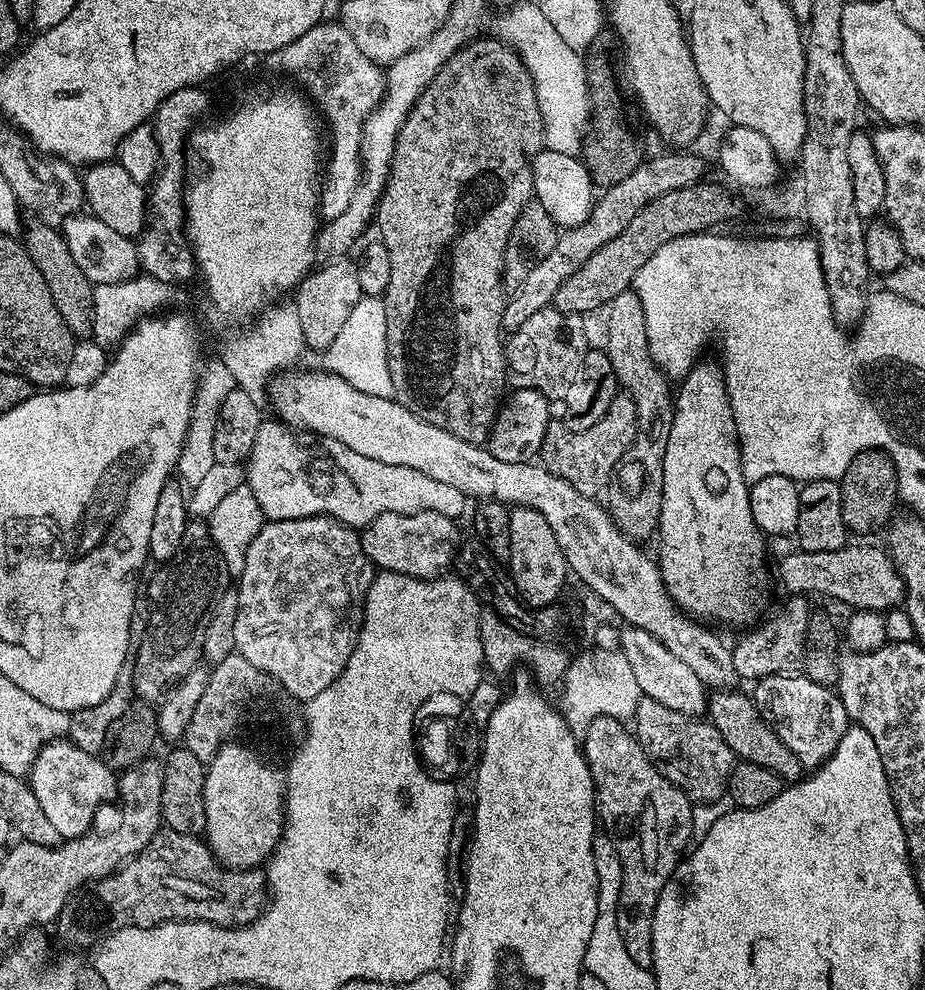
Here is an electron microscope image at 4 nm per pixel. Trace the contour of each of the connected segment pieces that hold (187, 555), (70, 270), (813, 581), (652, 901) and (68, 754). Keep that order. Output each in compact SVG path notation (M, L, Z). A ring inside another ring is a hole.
M189 519L186 526L186 534L182 538L182 546L180 547L180 553L172 560L169 560L166 564L161 564L155 570L156 573L152 576L152 581L148 584L148 593L146 593L146 599L150 605L148 609L148 625L146 626L146 634L142 638L142 646L138 650L138 654L134 658L134 671L132 673L132 690L133 693L141 700L147 700L149 702L159 702L164 699L164 695L173 686L176 685L182 677L187 674L191 668L197 667L202 660L202 634L206 634L206 622L210 618L213 606L216 605L216 599L224 593L225 588L229 587L230 577L228 574L228 567L226 562L222 558L222 554L216 549L216 544L212 540L211 534L208 533L207 523L203 520Z
M31 221L31 225L25 227L22 243L30 254L34 266L42 273L42 278L46 281L46 286L50 289L50 296L54 301L54 306L58 309L58 314L62 315L62 320L71 330L72 334L78 338L89 337L92 333L93 324L93 285L86 278L86 274L78 267L78 262L71 257L69 247L66 246L64 235L59 229L50 227L40 221Z
M854 542L834 551L795 551L786 555L778 564L778 580L786 590L785 593L803 596L809 594L808 592L822 594L857 611L886 612L886 609L895 605L897 607L903 601L904 583L883 547L860 545Z
M599 716L586 726L582 737L584 757L596 787L596 803L598 820L603 831L612 839L614 850L622 862L622 890L618 894L618 934L622 934L622 942L626 946L626 954L638 962L638 966L651 969L654 958L654 910L658 906L658 898L662 894L662 886L672 876L676 865L680 863L689 847L692 837L693 801L674 782L659 772L650 762L650 758L642 750L635 735L626 729L625 721L615 720L612 716Z
M67 738L45 744L34 758L26 779L50 826L58 830L61 838L80 836L87 832L92 827L96 809L105 802L115 801L118 796L117 773L104 765L99 755L78 750L78 746Z

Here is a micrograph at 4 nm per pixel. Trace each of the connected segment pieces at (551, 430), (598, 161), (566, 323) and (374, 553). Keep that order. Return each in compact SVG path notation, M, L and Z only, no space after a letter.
M617 394L614 402L610 402L610 410L606 410L606 414L602 414L602 418L594 422L590 430L570 430L563 422L549 423L539 459L550 474L562 478L562 482L570 482L578 494L599 497L599 492L601 495L607 489L616 463L634 442L637 426L638 410L634 406L634 398Z
M603 42L593 44L587 49L583 61L591 120L583 142L582 159L586 170L592 176L593 185L605 189L622 182L622 178L630 178L630 174L638 170L640 161L645 159L646 152L636 145L636 136L628 125L628 116L624 113L624 100L620 97L620 84L616 81L616 72L612 69L607 46Z
M555 306L538 310L538 314L530 314L530 318L526 318L526 322L509 335L512 337L507 337L504 350L507 379L511 383L513 380L516 388L538 390L549 402L563 401L590 344L584 337L584 320L583 315L559 312Z
M387 512L376 516L368 523L362 532L364 553L370 558L370 562L381 572L393 572L394 574L406 574L419 580L435 580L436 577L445 575L448 568L458 556L458 543L460 532L456 529L457 521L446 514L437 512L415 512L414 515Z

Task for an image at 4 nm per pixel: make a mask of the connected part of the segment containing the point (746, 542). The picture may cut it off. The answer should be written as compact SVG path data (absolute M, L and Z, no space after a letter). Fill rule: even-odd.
M704 358L682 377L679 384L674 392L672 425L670 438L666 438L662 478L662 510L658 529L658 563L662 582L677 608L689 616L704 622L721 620L724 624L747 625L756 612L752 586L764 564L766 540L754 522L754 514L750 514L750 485L742 474L740 439L736 433L734 410L730 406L728 387L724 381L724 369L717 361L715 364Z

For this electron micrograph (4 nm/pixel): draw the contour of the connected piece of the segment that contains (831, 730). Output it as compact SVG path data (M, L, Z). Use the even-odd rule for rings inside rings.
M803 674L764 676L755 681L754 688L756 709L763 714L765 722L774 729L781 742L790 746L794 758L798 758L804 769L819 768L832 757L834 750L838 750L838 742L842 742L842 734L846 734L850 721L846 706L842 706L833 689Z

